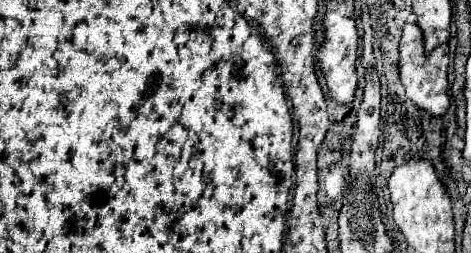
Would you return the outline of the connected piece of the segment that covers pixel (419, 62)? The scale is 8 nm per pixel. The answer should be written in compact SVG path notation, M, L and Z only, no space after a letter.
M409 22L403 28L403 36L399 42L399 78L405 88L405 96L421 110L433 114L433 116L443 116L449 108L449 96L447 96L448 68L450 64L450 53L448 43L435 48L427 58L423 54L423 40L421 40L419 26Z

